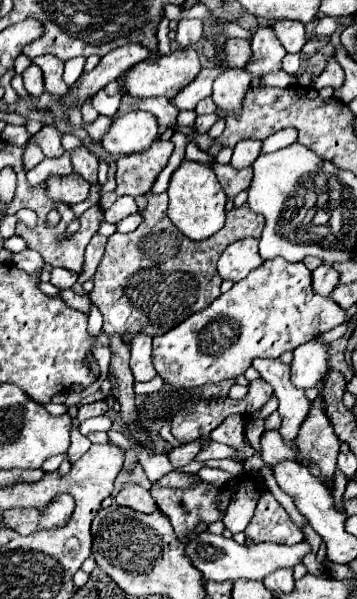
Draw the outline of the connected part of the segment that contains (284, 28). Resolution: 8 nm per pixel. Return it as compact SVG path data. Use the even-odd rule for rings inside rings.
M278 20L272 24L272 30L286 52L300 52L306 44L304 24L296 24L292 20Z

